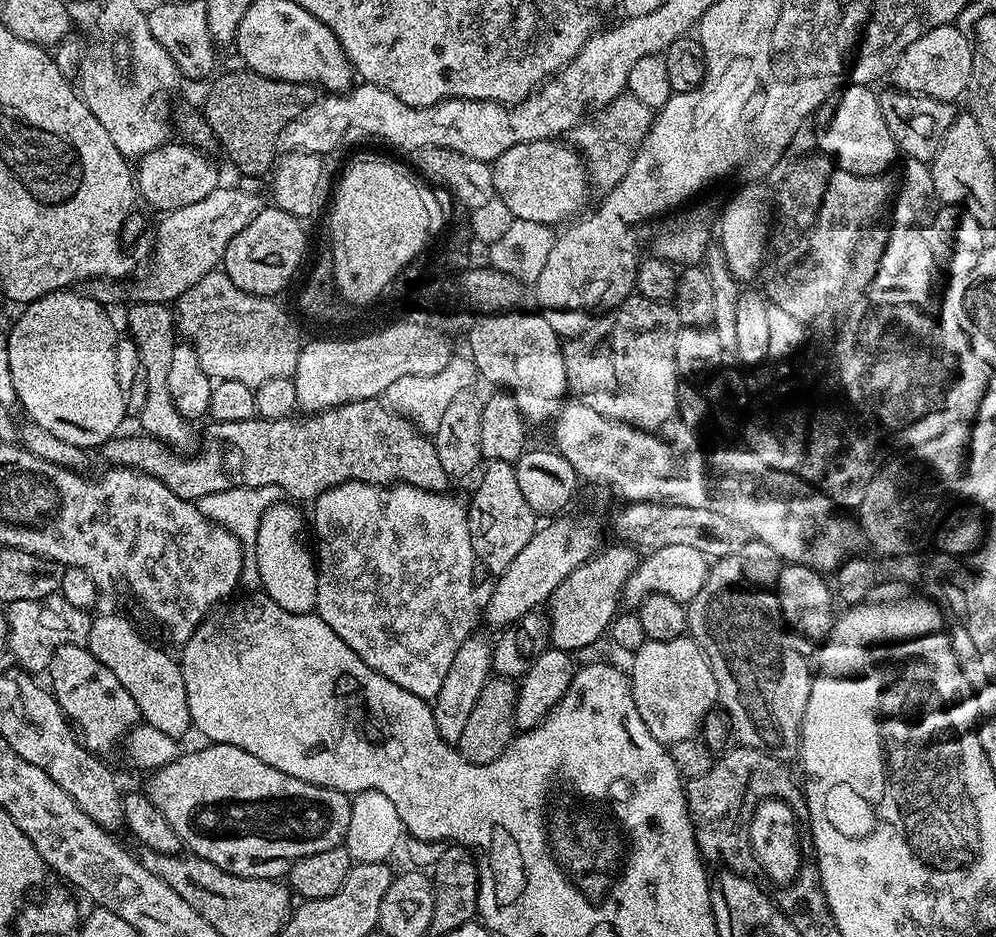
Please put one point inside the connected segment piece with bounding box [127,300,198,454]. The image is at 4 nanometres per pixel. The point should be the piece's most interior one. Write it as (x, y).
(152, 325)

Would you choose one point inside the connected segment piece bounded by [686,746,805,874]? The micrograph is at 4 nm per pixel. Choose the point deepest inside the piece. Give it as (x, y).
(721, 803)

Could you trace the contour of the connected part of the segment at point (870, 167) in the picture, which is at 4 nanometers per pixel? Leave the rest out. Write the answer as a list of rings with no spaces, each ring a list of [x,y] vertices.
[[[863,84],[847,85],[835,97],[832,117],[820,136],[819,151],[831,158],[839,167],[859,176],[881,176],[897,163],[898,147],[890,126],[882,116],[879,95]]]

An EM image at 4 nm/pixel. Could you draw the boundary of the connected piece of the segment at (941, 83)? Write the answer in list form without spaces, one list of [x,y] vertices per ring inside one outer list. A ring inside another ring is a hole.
[[[955,23],[931,28],[922,38],[910,42],[896,59],[890,73],[895,87],[901,92],[913,92],[915,96],[932,96],[935,100],[956,102],[967,93],[970,82],[970,58],[972,44]]]

